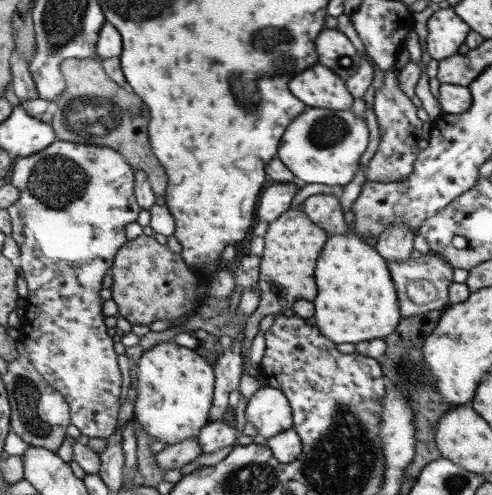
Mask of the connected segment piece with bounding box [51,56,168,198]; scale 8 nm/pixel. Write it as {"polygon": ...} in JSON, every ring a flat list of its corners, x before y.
{"polygon":[[69,58,61,62,64,92,56,98,58,110,51,125,56,133,56,141,75,142,86,146,104,146,116,150,134,170,146,173,151,189,156,197,165,198,168,180,166,171,158,162,148,140,148,108,134,94,114,83,106,74,100,58]]}

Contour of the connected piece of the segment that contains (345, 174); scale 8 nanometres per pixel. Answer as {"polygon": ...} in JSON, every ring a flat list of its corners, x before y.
{"polygon":[[308,108,284,132,278,148,278,158,302,182,343,187,354,180,369,140,370,132,365,120,356,117,352,110]]}

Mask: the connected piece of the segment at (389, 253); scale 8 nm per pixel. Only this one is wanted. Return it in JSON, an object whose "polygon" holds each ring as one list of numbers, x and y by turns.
{"polygon":[[392,223,379,236,375,249,386,260,408,260,412,254,412,243,416,233,404,223]]}

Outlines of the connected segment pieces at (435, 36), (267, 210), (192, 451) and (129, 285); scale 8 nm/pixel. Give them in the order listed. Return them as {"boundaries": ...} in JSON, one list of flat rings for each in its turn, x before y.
{"boundaries":[[[450,6,439,8,428,18,427,30,428,52,432,59,441,61,458,53,458,48,465,43,471,28]],[[274,184,266,188,256,204,256,220,266,224,277,220,282,212,290,208,296,192,298,192,296,184]],[[193,436,179,442,179,444,167,445,165,449,155,454,155,461,164,471,176,470,192,462,200,454,203,454,203,450,197,436]],[[142,233,138,238,126,241,115,254,111,273,111,298,118,305,118,316,132,325,150,325,156,320,172,319,180,324,182,318,190,316,202,304,196,289,203,276,184,262,181,253,173,253,153,236]]]}

